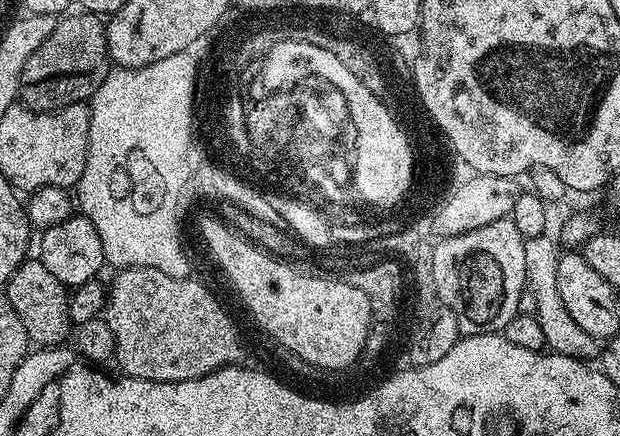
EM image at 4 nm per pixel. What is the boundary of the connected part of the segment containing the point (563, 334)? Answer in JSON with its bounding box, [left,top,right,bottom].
[523,235,601,360]

